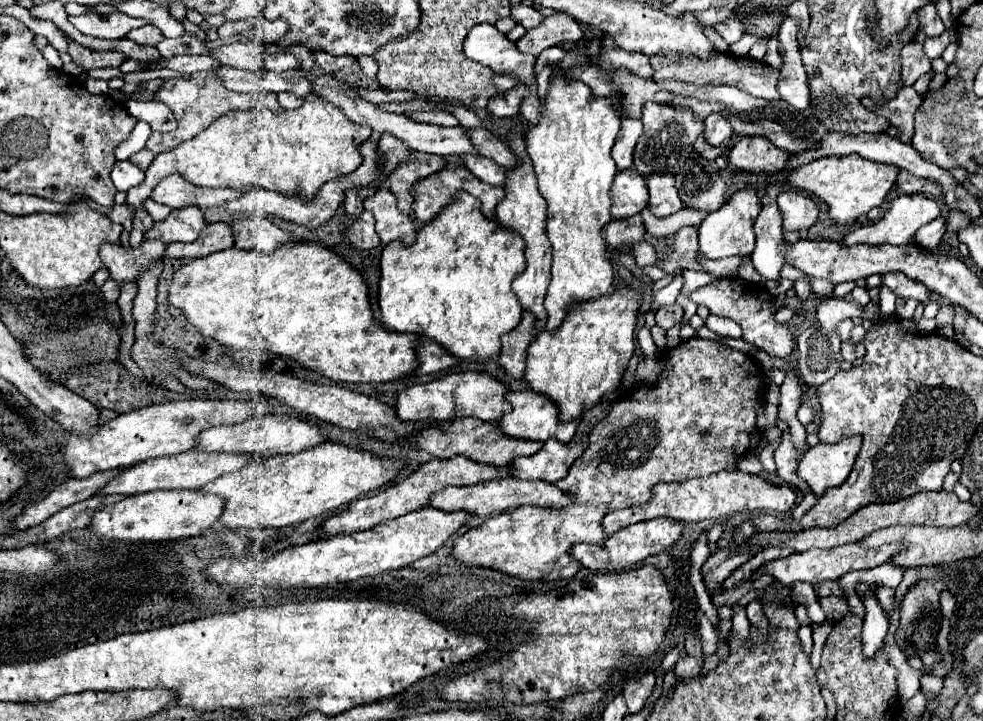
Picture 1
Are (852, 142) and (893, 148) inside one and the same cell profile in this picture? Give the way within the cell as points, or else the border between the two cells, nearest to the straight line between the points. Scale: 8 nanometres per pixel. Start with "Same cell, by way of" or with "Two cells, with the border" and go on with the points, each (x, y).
Same cell, by way of (885, 153)

